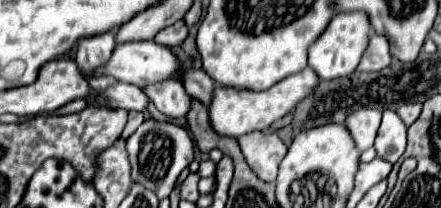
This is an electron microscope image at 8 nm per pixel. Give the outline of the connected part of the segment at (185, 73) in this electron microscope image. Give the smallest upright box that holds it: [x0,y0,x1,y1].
[179,67,215,105]

